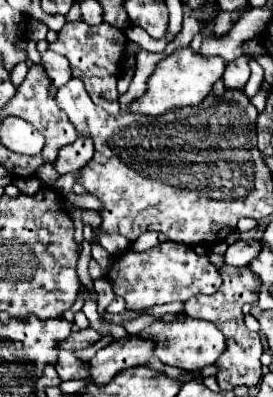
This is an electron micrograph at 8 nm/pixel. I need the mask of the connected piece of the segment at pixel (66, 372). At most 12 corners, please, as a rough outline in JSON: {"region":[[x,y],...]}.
{"region":[[76,359],[56,365],[62,381],[88,379],[88,365]]}

